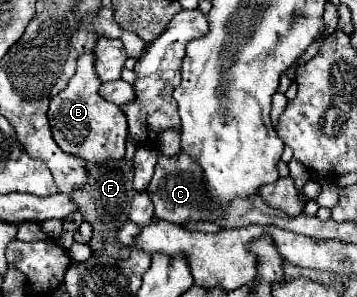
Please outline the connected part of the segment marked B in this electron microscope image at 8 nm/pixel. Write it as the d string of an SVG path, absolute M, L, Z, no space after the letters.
M82 54L78 58L76 74L70 78L66 90L62 90L58 96L50 100L50 128L54 142L66 152L74 154L86 162L104 164L108 160L120 160L126 152L126 136L128 136L128 124L122 110L106 102L100 94L100 80L94 70L94 54Z

